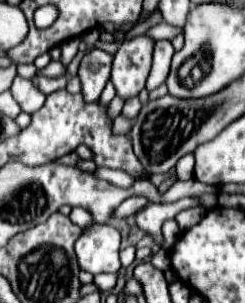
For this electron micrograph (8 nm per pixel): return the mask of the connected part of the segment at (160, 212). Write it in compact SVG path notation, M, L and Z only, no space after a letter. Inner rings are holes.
M192 196L190 198L180 198L180 200L170 202L170 204L152 204L152 206L138 212L136 222L146 234L154 236L154 240L162 247L162 230L160 230L162 224L166 220L174 218L178 212L182 212L186 208L194 208L194 206L200 206L200 200L198 198L194 200Z

